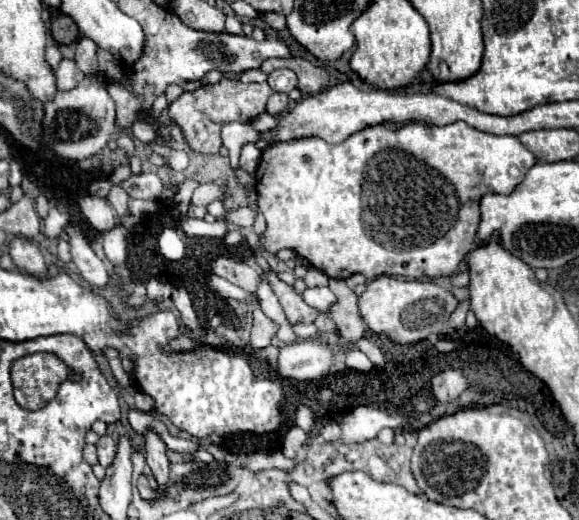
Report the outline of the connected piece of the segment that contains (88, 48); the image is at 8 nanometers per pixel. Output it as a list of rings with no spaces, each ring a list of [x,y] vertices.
[[[80,38],[76,44],[76,64],[84,74],[96,74],[98,72],[98,60],[96,60],[98,46],[90,38]]]

